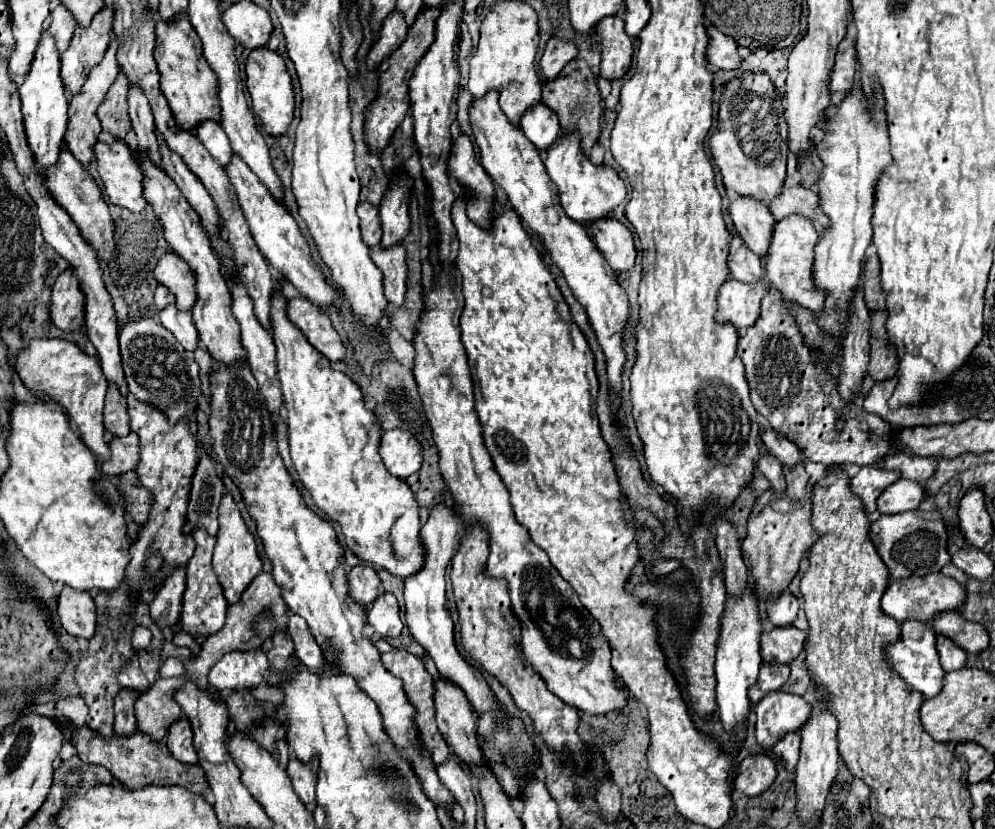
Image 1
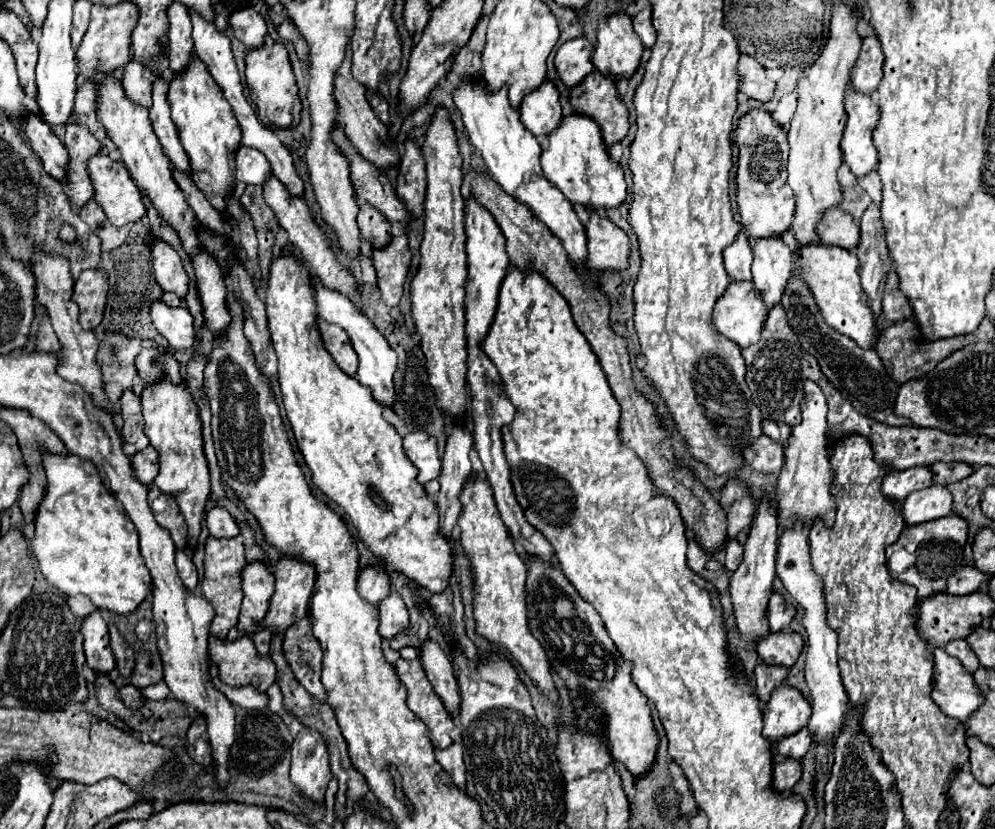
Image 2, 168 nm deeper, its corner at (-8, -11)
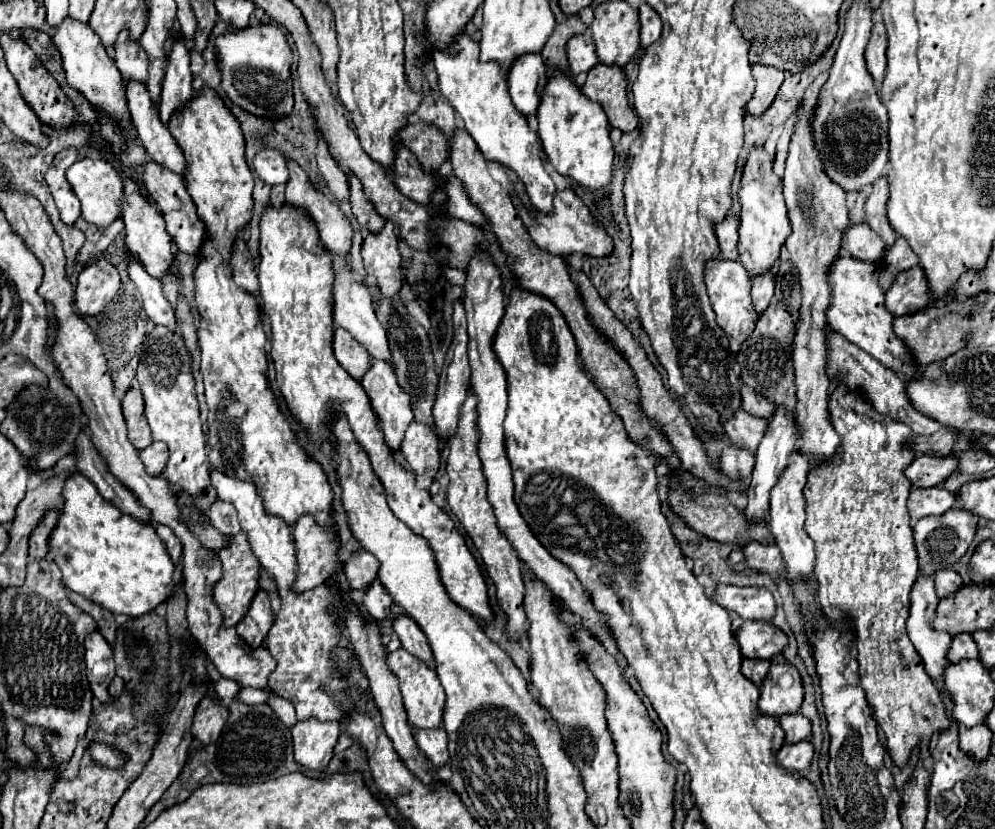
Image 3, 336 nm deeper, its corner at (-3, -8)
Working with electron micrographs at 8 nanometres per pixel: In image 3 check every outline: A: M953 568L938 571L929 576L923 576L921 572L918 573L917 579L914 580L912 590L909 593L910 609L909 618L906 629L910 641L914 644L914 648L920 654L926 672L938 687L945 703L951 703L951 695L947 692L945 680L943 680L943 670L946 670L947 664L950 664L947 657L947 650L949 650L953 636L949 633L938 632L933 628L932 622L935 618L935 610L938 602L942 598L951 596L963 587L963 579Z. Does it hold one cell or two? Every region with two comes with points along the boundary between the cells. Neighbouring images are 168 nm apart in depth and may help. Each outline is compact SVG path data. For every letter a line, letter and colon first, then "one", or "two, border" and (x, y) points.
A: two, border (935, 574), (934, 592), (940, 599)

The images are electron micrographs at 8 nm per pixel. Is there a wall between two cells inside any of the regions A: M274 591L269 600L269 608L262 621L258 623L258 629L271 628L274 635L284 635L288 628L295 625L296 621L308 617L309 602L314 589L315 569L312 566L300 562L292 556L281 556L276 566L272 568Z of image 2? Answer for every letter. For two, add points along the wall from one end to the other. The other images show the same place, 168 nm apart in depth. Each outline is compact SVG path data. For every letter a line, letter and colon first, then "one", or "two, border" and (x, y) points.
A: one

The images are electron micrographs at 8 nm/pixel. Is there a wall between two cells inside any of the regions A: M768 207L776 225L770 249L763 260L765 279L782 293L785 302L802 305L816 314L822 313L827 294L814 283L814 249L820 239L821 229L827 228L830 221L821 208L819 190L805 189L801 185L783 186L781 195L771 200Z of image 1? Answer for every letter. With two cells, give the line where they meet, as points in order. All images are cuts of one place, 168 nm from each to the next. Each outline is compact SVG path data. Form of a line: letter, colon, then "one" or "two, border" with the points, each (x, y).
A: two, border (776, 220), (790, 215), (801, 215), (807, 217), (820, 229)

